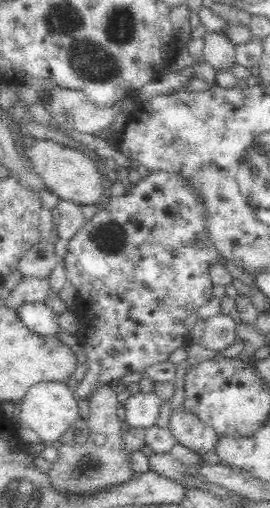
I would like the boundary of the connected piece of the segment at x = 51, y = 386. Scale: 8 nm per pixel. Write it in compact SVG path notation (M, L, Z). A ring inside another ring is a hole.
M39 382L30 387L25 397L20 401L19 420L23 427L35 431L44 443L53 443L65 434L66 430L75 426L79 417L78 400L76 396L59 382Z

